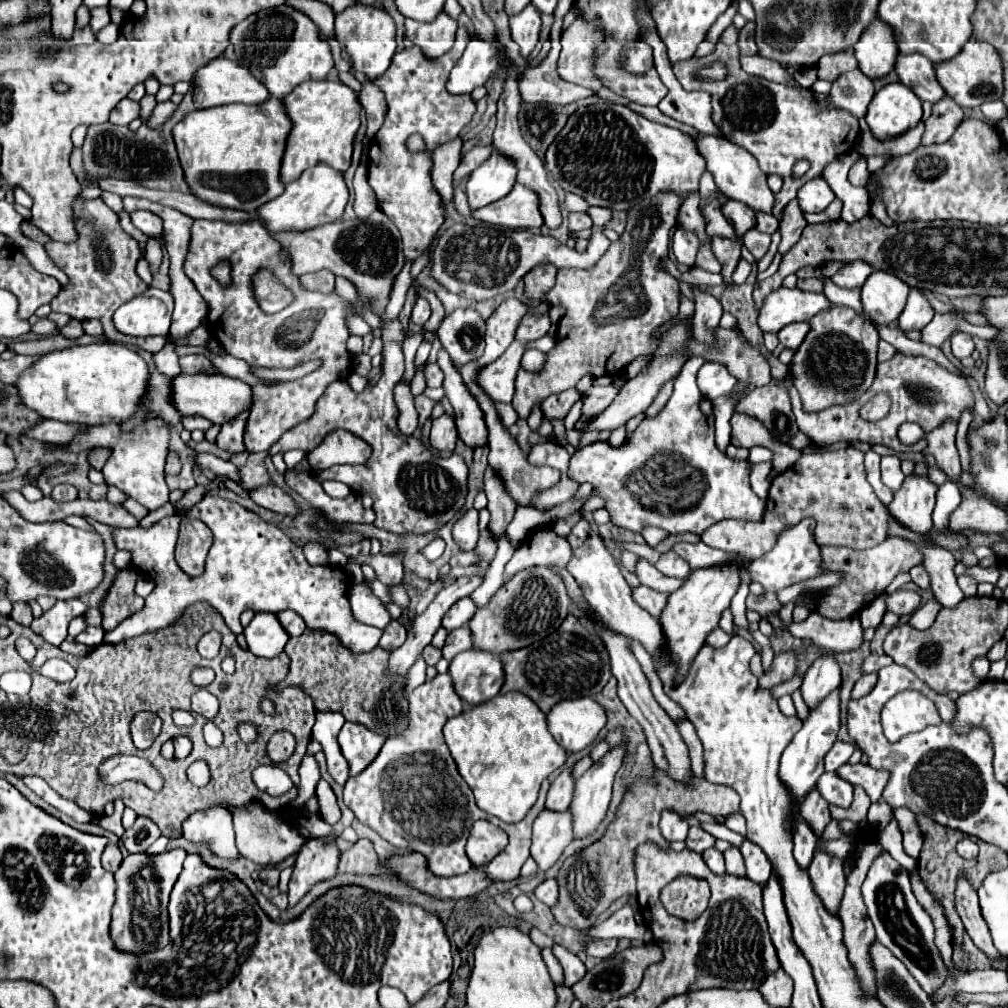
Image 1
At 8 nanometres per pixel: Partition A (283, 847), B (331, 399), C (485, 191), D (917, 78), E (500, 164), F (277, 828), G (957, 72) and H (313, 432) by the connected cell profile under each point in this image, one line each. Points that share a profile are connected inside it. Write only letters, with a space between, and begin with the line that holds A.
A F
B H
C E
D
G

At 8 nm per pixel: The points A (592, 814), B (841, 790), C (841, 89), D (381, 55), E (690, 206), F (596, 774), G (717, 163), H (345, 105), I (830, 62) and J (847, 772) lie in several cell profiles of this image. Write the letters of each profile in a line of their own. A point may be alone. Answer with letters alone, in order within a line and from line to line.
A F
B
C
D
E
G
H
I
J

